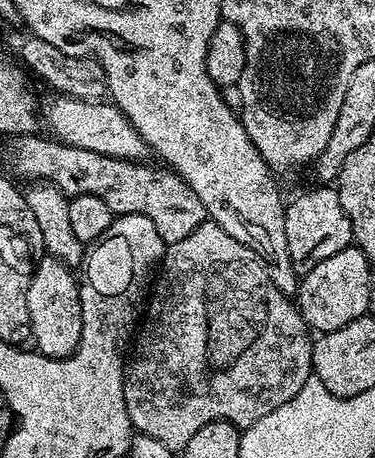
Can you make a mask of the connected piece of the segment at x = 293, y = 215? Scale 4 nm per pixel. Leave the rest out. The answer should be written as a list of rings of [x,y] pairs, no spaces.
[[[318,188],[322,189],[310,189],[286,205],[284,235],[288,235],[288,255],[292,259],[292,267],[300,275],[312,271],[316,263],[336,255],[336,251],[347,249],[354,239],[348,215],[344,215],[344,207],[340,207],[337,188]]]

